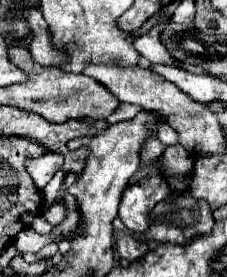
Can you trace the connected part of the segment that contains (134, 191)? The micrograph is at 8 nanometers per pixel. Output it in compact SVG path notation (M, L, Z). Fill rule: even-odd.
M151 169L151 173L137 185L127 185L119 205L119 217L123 225L131 231L147 229L147 211L153 209L155 203L163 201L171 193L169 185L159 178L159 173ZM147 179L150 179L147 183Z

